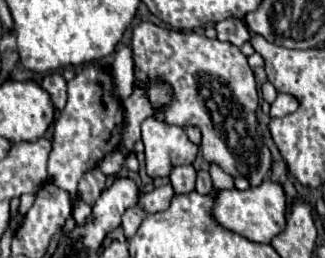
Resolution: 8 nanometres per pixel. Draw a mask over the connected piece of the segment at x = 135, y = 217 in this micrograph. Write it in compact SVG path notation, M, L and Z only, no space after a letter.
M138 205L126 209L126 213L122 215L122 229L124 229L124 235L126 235L128 239L138 231L138 227L140 227L140 223L142 223L144 217L146 217L146 213L144 213L144 209L138 207Z

